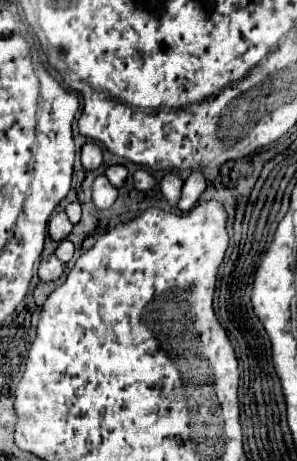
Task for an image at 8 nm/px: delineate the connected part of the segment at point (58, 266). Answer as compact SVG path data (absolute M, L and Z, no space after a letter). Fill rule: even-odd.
M51 254L39 262L39 278L43 282L57 280L63 274L63 270L65 270L65 264L61 260L57 260L55 254Z

